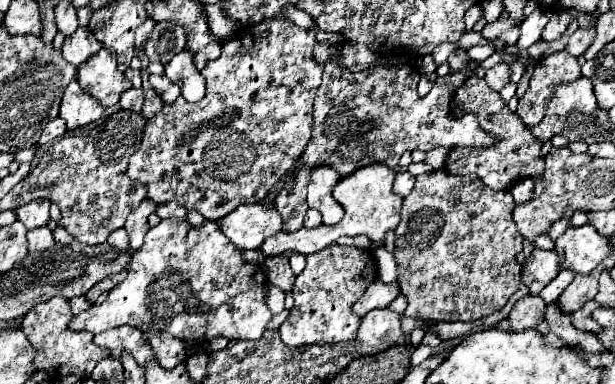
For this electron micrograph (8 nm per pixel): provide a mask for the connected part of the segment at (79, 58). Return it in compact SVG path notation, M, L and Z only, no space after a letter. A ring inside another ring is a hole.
M79 28L73 36L65 38L61 54L69 64L81 66L89 56L93 56L101 48L103 48L101 42L87 28Z

